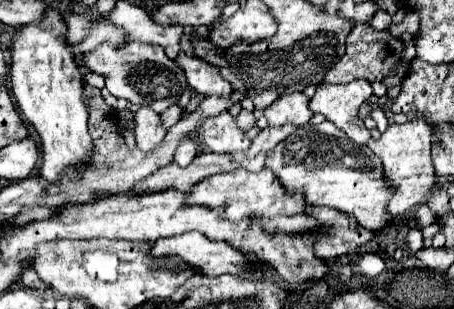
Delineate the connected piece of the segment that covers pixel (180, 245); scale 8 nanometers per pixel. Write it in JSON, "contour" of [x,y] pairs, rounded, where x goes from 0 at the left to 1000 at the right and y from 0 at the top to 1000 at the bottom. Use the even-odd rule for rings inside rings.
{"contour":[[[414,751],[361,777],[330,783],[335,828],[396,828],[410,854],[445,867],[449,893],[511,887],[529,893],[542,828],[498,783],[467,783],[441,751]]]}

